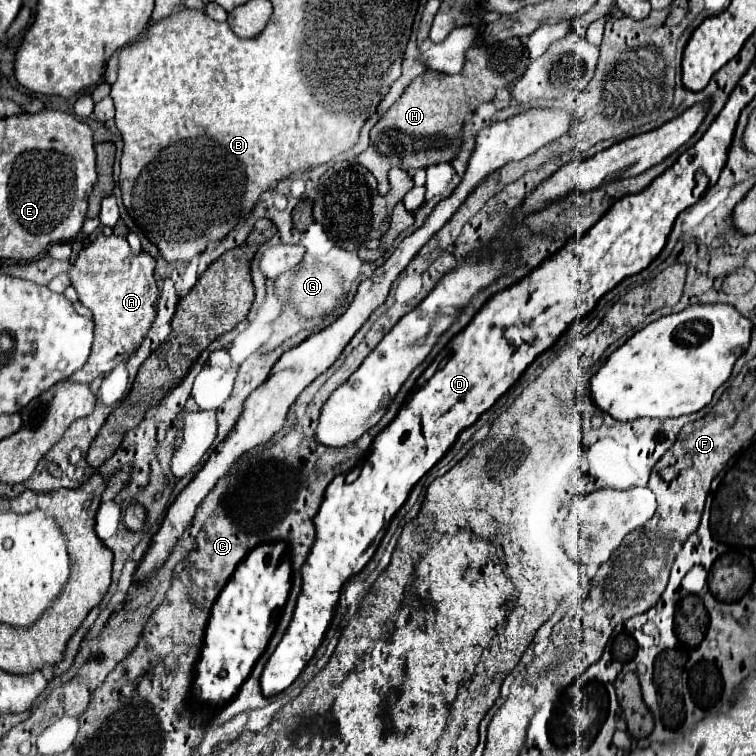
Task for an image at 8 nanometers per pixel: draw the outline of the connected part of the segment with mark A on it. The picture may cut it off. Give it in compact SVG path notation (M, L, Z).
M100 233L96 237L96 241L92 241L86 249L80 251L76 263L70 269L70 279L72 279L72 285L78 293L78 297L80 297L80 303L86 305L94 313L96 329L94 329L92 353L88 357L86 365L82 369L78 369L70 379L80 381L80 383L92 383L98 375L112 371L116 363L120 363L124 357L130 357L138 349L138 345L146 337L146 333L148 333L148 329L150 329L150 325L156 317L154 303L156 303L156 297L158 297L158 287L156 287L156 281L154 281L154 275L152 275L154 265L156 265L156 261L144 251L140 255L132 255L128 241L124 237L118 237L118 235L104 237Z

